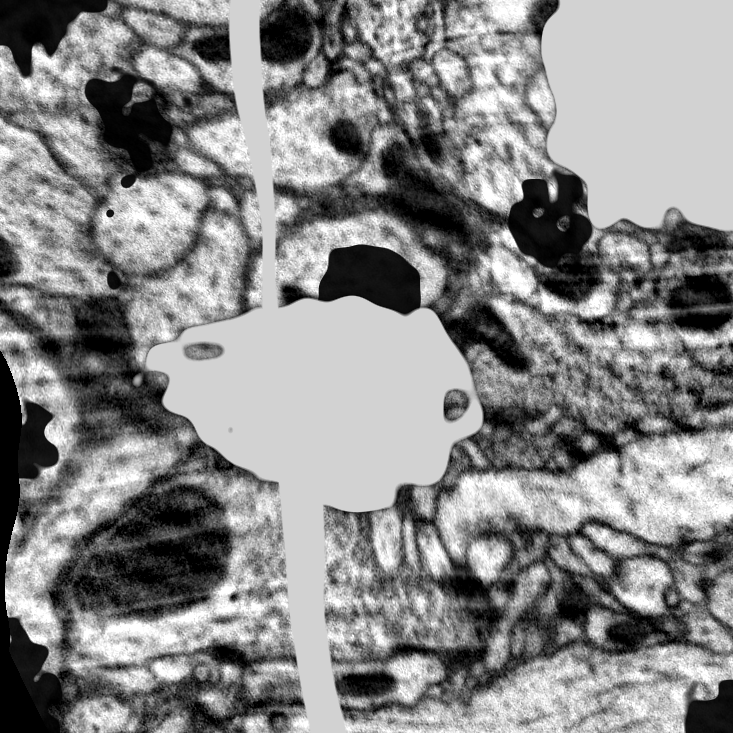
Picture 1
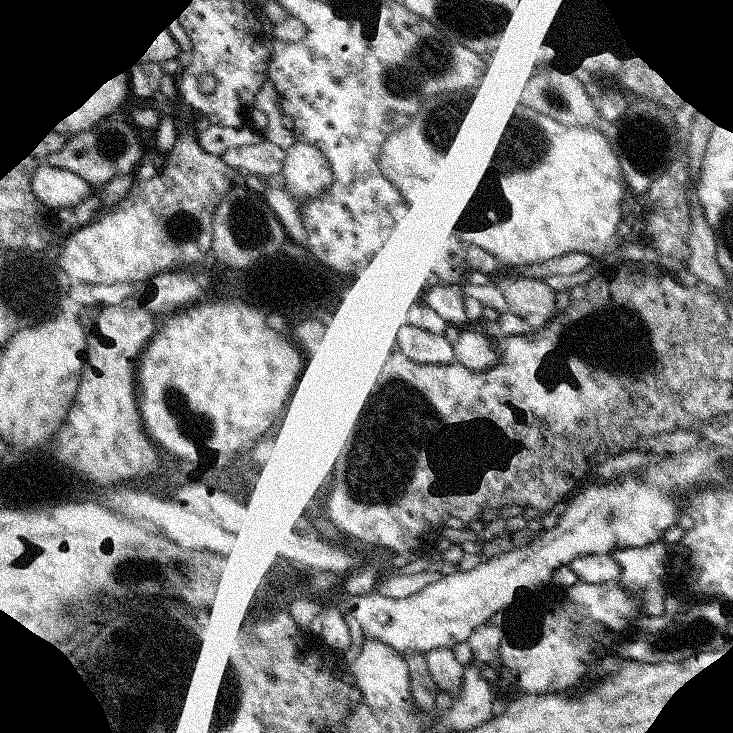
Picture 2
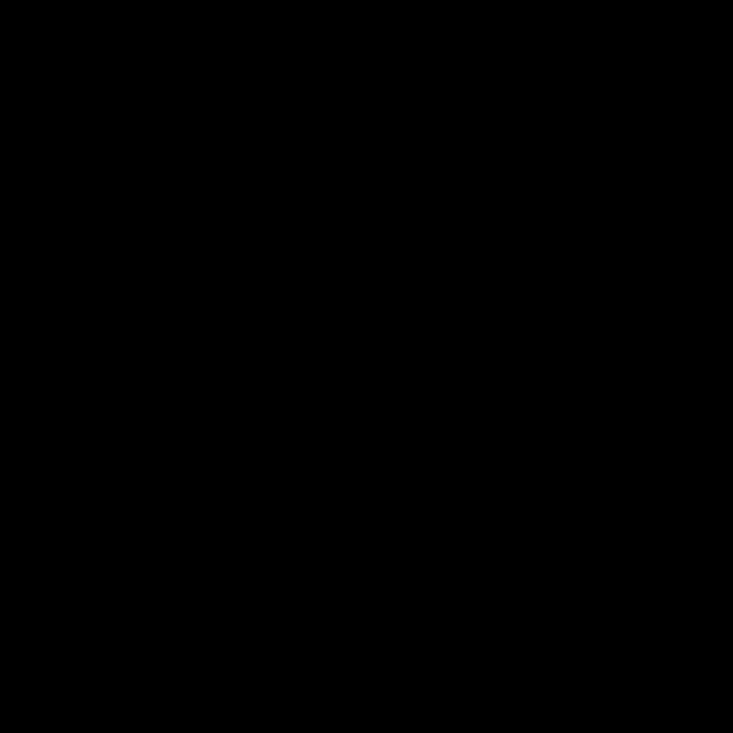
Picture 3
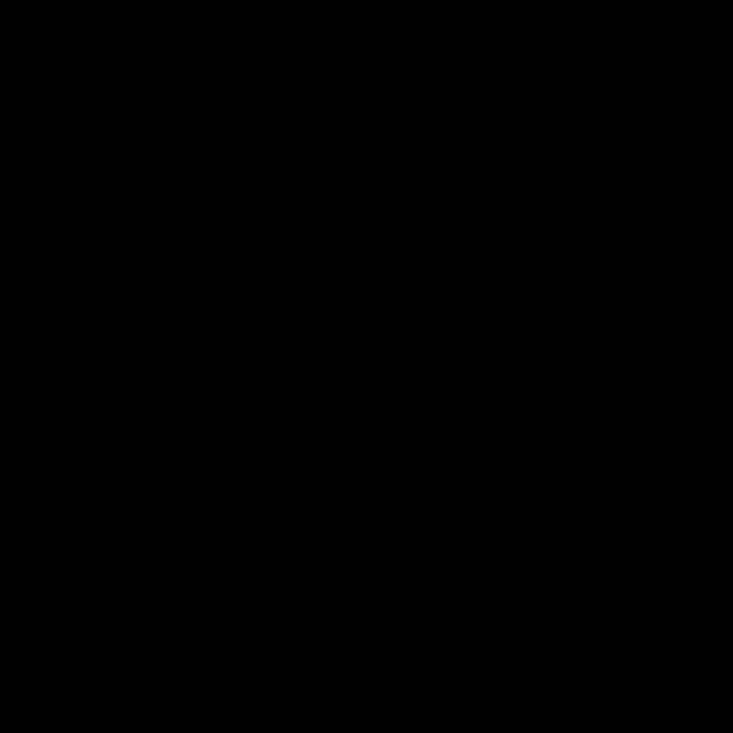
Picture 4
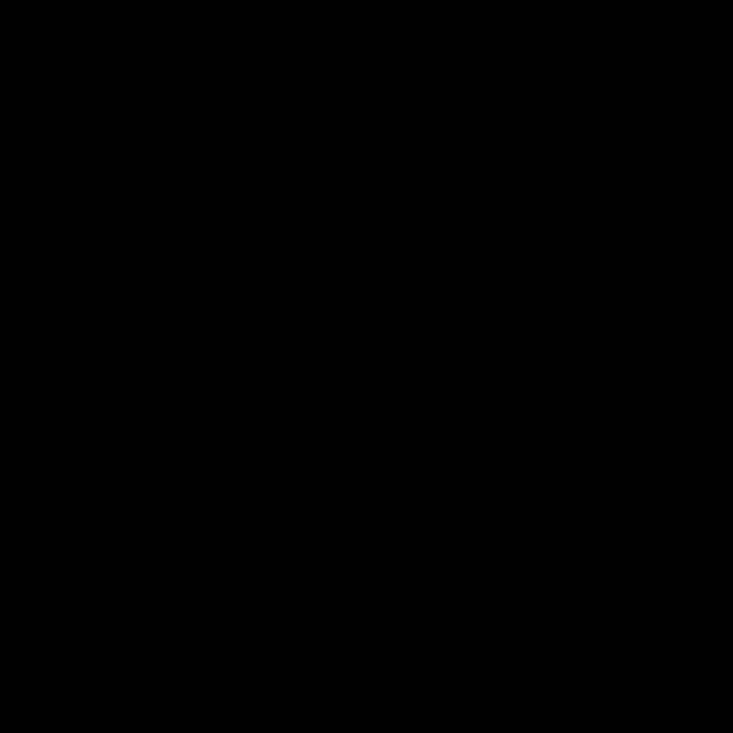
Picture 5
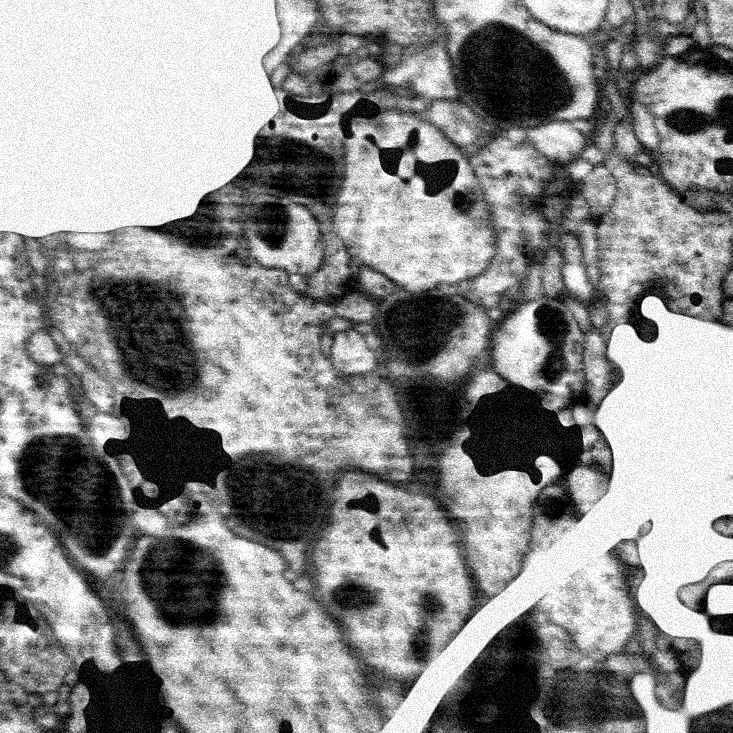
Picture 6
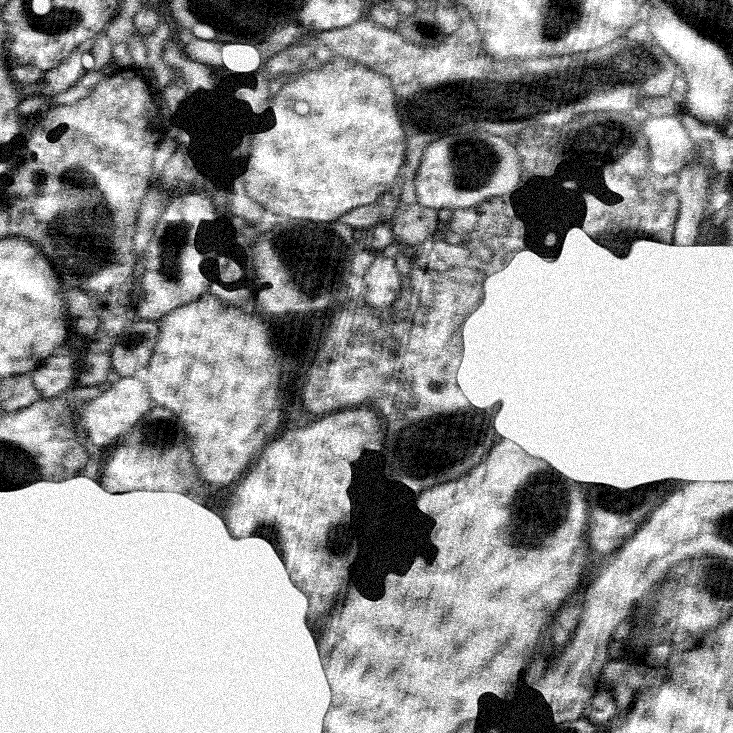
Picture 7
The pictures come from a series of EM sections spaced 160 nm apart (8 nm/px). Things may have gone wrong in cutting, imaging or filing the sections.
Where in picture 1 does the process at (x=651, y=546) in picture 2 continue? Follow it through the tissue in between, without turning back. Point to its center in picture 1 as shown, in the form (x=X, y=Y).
(x=640, y=582)

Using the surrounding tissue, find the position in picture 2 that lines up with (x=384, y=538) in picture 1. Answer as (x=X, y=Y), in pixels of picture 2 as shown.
(x=379, y=646)

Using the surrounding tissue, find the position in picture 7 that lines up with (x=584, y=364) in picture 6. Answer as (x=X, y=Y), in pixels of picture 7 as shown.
(x=142, y=269)

